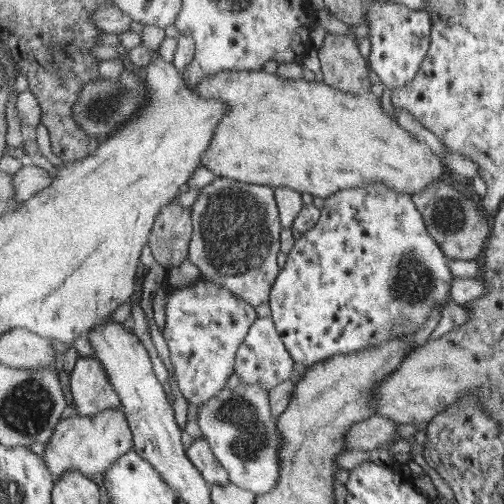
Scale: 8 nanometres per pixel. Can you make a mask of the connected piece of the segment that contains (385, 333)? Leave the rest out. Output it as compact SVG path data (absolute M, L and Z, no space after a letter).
M373 182L365 188L347 188L337 194L329 196L324 201L321 218L313 229L302 233L293 248L287 255L287 260L273 285L271 296L269 297L270 312L275 321L276 330L280 333L285 347L292 354L296 363L301 363L307 367L319 364L336 356L337 354L351 354L357 351L370 348L379 342L390 340L398 336L411 336L429 316L430 310L438 306L438 310L449 301L449 285L453 279L453 274L449 272L448 258L441 252L440 246L432 239L432 235L424 226L424 219L416 206L411 204L409 194L401 194L395 190L389 190L381 182Z

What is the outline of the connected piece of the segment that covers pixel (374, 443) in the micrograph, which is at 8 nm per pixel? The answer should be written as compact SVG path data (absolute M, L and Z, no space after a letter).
M381 415L369 416L367 420L355 424L345 434L345 446L348 450L381 448L395 441L397 424Z

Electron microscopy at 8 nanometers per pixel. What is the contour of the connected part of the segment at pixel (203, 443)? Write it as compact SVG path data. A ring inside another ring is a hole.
M203 438L195 439L186 452L211 486L228 485L230 483L229 474L225 471L224 466L221 465L207 440Z

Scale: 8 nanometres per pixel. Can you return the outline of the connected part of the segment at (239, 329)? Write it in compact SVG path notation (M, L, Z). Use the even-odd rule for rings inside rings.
M200 278L187 287L166 289L166 319L162 334L180 391L197 407L218 396L233 376L236 357L247 333L258 319L255 307L229 289Z

